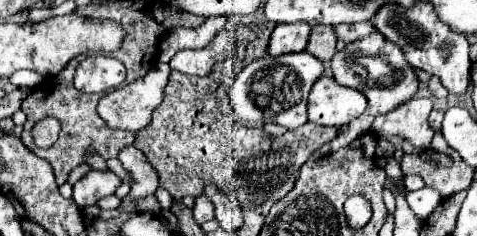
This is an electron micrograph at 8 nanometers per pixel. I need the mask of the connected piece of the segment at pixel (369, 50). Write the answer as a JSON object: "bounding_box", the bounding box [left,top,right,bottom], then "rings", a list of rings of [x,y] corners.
{"bounding_box":[315,32,417,156],"rings":[[[377,32],[369,34],[367,38],[345,44],[345,48],[339,50],[331,58],[329,70],[331,70],[331,76],[341,86],[349,86],[349,88],[355,88],[355,90],[363,92],[369,102],[367,102],[365,114],[361,114],[361,118],[349,122],[349,126],[341,128],[335,140],[331,140],[329,144],[323,144],[315,152],[317,156],[325,156],[325,154],[331,154],[331,152],[337,152],[343,146],[349,146],[349,142],[353,142],[361,134],[369,132],[369,128],[373,124],[373,118],[377,118],[381,114],[387,114],[389,110],[393,110],[393,106],[399,106],[399,102],[407,102],[417,92],[417,76],[413,74],[413,68],[405,62],[405,56],[401,54],[401,50],[397,50],[397,46],[393,46],[391,42],[385,42],[385,38],[381,38],[381,34],[377,34]]]}

